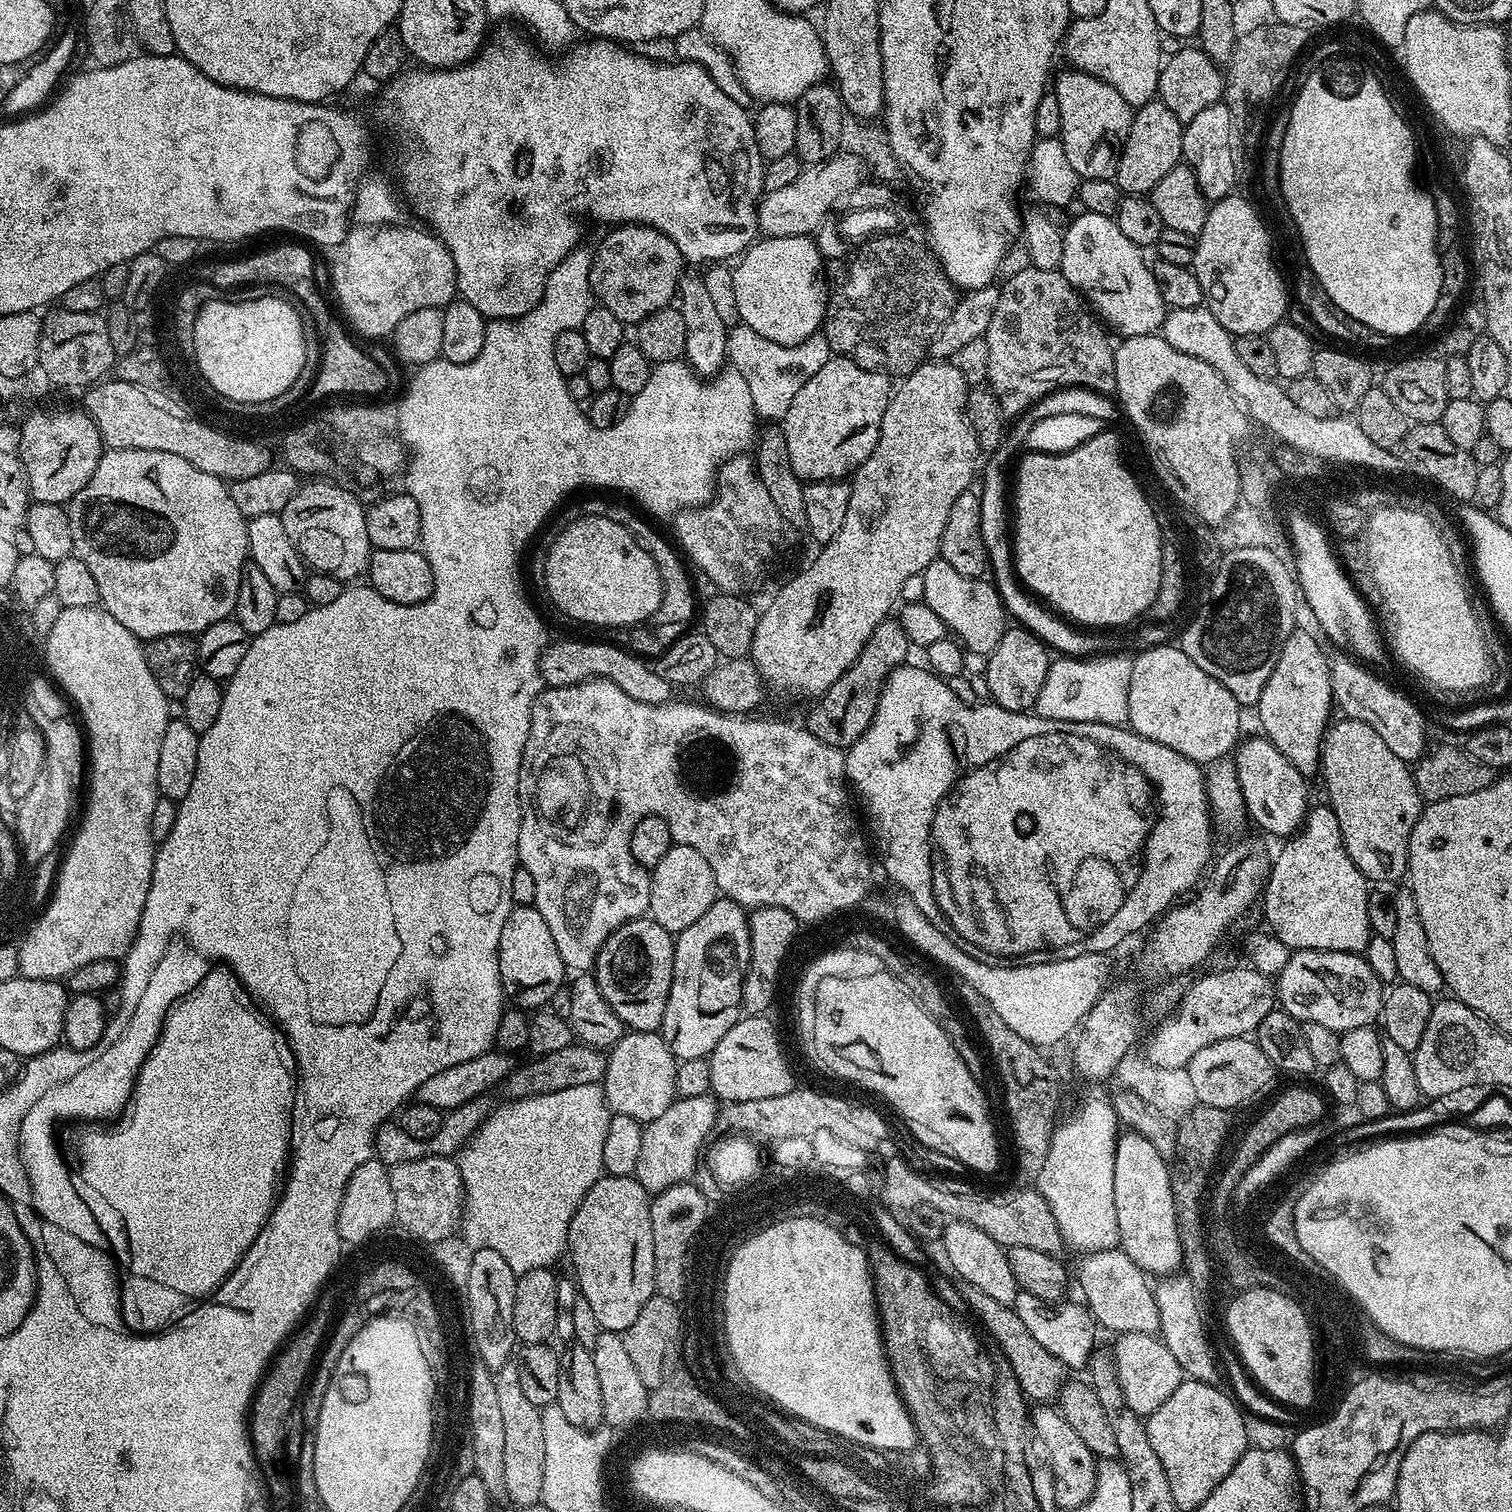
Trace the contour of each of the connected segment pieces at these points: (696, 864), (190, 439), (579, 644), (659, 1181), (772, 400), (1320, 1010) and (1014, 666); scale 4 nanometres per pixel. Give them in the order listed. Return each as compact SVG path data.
M692 842L673 843L670 850L666 850L662 862L650 869L652 885L650 886L650 902L647 915L652 917L658 926L668 932L678 934L686 930L686 926L694 926L706 910L718 899L718 889L711 859L699 852L697 845Z
M108 378L91 385L83 394L85 394L84 404L82 403L83 411L87 412L89 418L98 426L100 438L108 448L162 450L166 454L178 454L178 458L186 458L190 466L198 466L198 470L206 470L206 474L214 474L225 482L254 478L254 474L262 474L264 464L268 464L268 456L265 455L264 449L256 448L253 444L236 444L236 440L223 436L222 430L215 429L211 422L203 424L195 415L181 414L163 403L155 404L152 401L155 399L137 384L131 384L119 378Z
M553 639L540 656L540 676L549 688L574 686L583 680L609 680L626 690L630 698L646 704L667 704L673 699L673 685L657 674L655 667L647 659L635 656L611 642L599 644L596 640L556 640Z
M711 1095L677 1098L670 1110L665 1110L659 1118L644 1125L642 1151L638 1154L634 1179L649 1194L666 1190L671 1184L685 1183L697 1171L696 1159L700 1156L700 1147L703 1146L704 1139L714 1132L717 1115L718 1104Z
M733 325L728 335L727 361L746 381L757 415L768 422L783 421L794 395L831 360L832 351L822 332L811 335L806 342L794 346L781 346L755 333L750 326Z
M1305 948L1293 951L1280 975L1275 977L1279 1007L1301 1022L1318 1022L1335 1032L1354 1026L1375 1025L1384 1005L1386 985L1370 970L1358 952L1319 952Z
M1009 626L1004 629L1002 642L994 646L990 653L988 665L982 677L982 683L988 687L991 703L1002 706L1011 712L1028 712L1035 709L1038 690L1042 690L1042 682L1046 682L1050 649L1043 640L1023 626Z

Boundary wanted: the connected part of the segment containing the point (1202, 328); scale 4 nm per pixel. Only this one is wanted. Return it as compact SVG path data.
M1207 307L1171 309L1165 315L1162 335L1166 342L1170 342L1170 346L1174 346L1174 350L1182 350L1182 354L1190 354L1190 358L1202 358L1202 362L1210 362L1210 366L1216 365L1231 381L1236 392L1244 395L1251 405L1252 413L1264 424L1268 424L1273 431L1279 432L1279 437L1288 441L1290 446L1293 443L1305 451L1332 459L1355 460L1380 468L1393 468L1392 456L1385 455L1378 447L1373 447L1352 424L1339 420L1316 420L1312 416L1306 416L1304 411L1296 408L1297 404L1289 403L1272 384L1252 376L1253 372L1248 372L1249 368L1238 359L1236 341L1232 333L1224 329L1222 322L1218 322L1218 318L1214 318L1214 314L1209 312Z

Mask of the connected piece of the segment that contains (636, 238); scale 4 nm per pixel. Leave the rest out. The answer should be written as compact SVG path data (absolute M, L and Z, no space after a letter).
M622 224L605 232L608 233L604 241L592 252L592 294L603 308L614 314L614 318L626 326L635 326L677 299L680 275L686 268L686 261L666 234L646 224Z

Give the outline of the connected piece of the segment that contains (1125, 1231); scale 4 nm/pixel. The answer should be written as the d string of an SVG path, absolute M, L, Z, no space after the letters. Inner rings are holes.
M1131 1130L1125 1131L1116 1142L1114 1210L1118 1214L1119 1247L1143 1272L1163 1278L1181 1267L1182 1246L1169 1161L1150 1146L1145 1136Z

